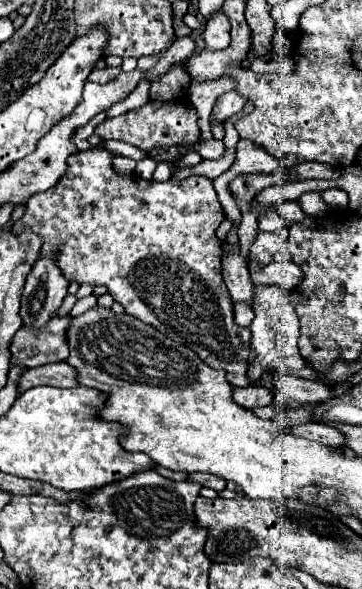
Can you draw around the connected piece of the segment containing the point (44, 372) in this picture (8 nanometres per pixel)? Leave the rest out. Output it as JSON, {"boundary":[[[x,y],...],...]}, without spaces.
{"boundary":[[[57,362],[57,364],[47,364],[39,368],[29,368],[23,370],[19,382],[17,382],[17,392],[25,392],[33,386],[57,386],[57,388],[73,388],[77,386],[75,380],[75,370],[67,366],[67,362]]]}

